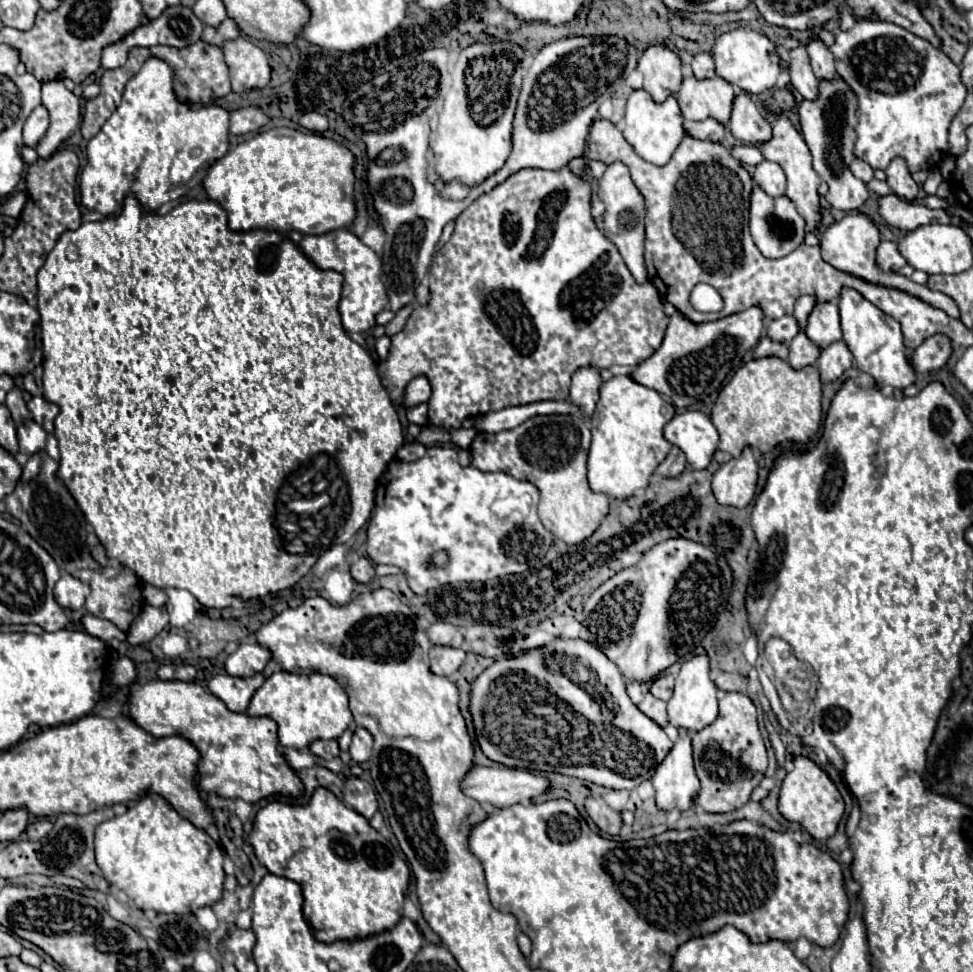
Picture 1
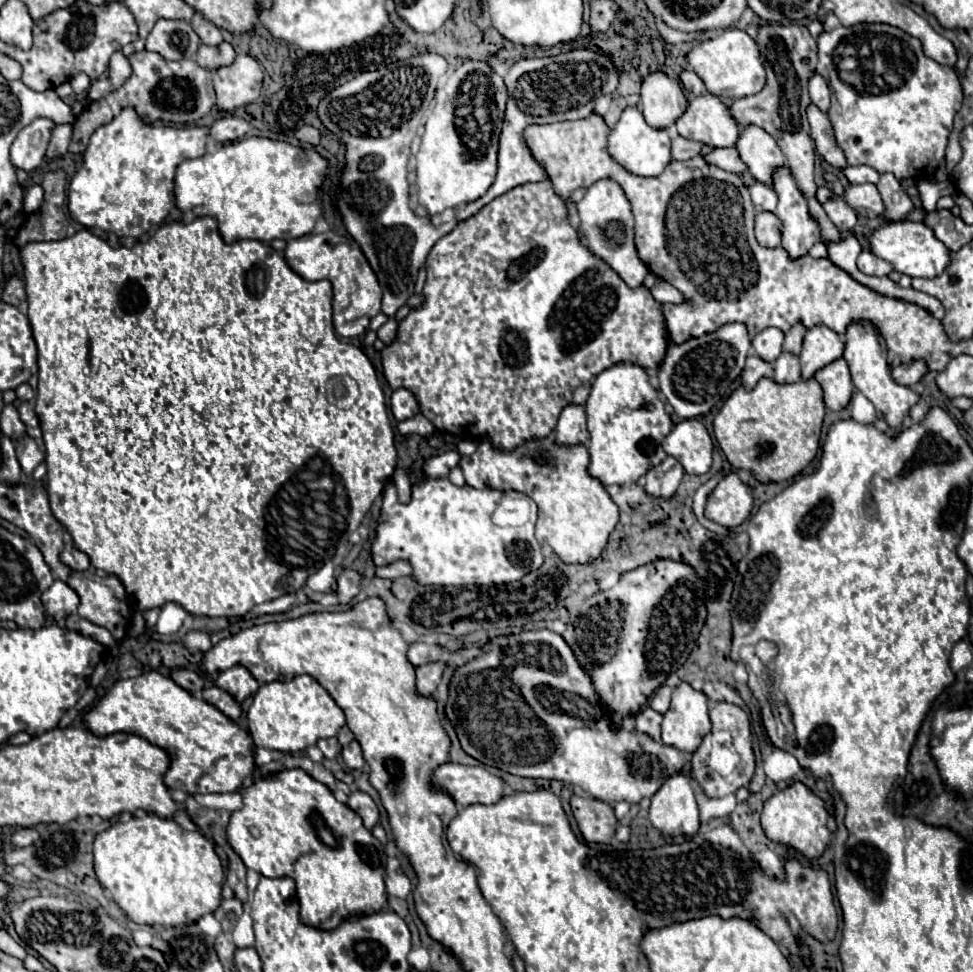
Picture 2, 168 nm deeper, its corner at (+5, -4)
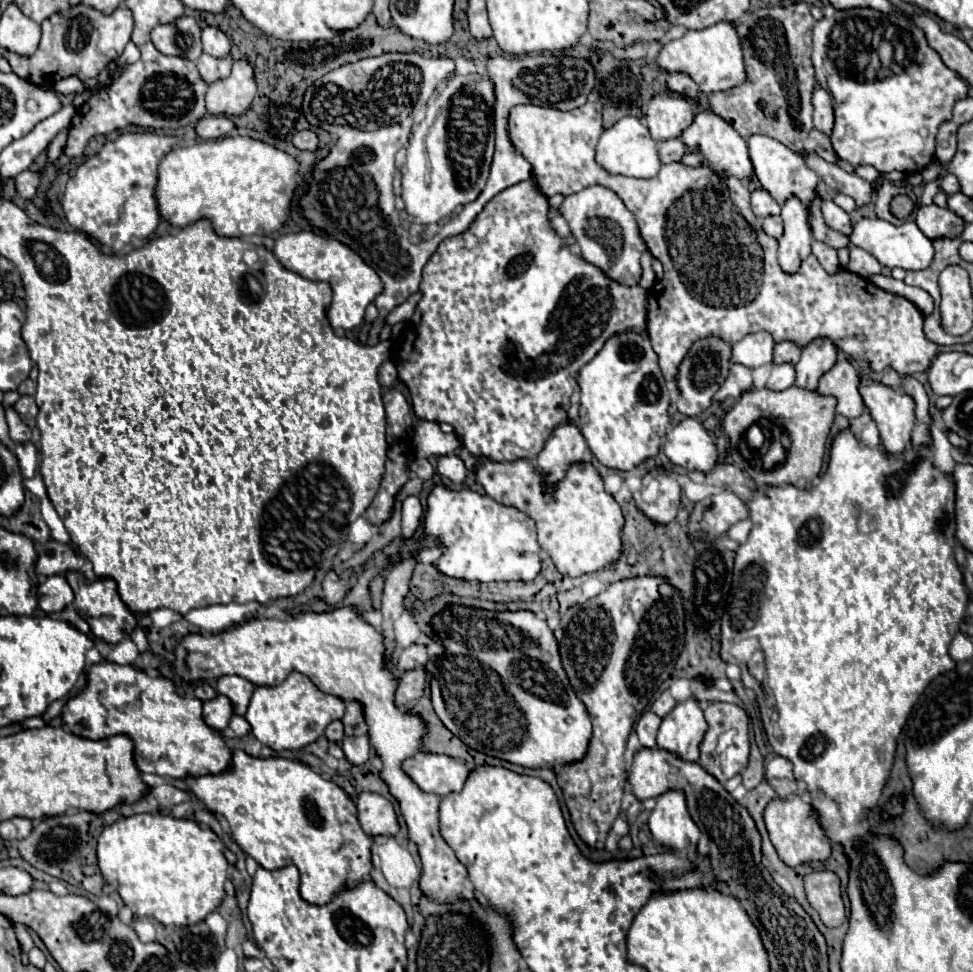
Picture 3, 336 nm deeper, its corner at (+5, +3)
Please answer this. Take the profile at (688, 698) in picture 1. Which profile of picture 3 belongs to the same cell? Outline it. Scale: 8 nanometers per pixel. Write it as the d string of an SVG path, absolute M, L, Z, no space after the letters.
M689 698L685 704L677 704L661 722L657 734L657 746L679 756L685 762L699 760L699 744L707 732L707 722L697 700Z

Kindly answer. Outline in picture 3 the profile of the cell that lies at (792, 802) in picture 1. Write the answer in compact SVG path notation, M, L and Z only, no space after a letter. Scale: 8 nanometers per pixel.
M799 796L783 802L783 800L771 800L765 808L765 826L769 832L769 838L779 854L779 858L787 864L787 866L799 866L805 862L825 862L831 856L831 842L825 836L817 816L813 814L811 806L807 802L803 802Z

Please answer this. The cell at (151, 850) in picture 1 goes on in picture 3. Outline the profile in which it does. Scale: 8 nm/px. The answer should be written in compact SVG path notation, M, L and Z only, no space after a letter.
M133 814L121 818L107 826L97 840L97 858L105 882L119 892L135 916L149 916L165 926L195 926L203 922L209 912L219 908L227 880L227 860L223 852L225 846L211 828L201 828L193 820L179 820L169 814Z

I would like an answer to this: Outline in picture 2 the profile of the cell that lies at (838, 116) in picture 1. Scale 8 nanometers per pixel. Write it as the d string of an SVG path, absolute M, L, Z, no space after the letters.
M835 195L835 197L827 199L823 203L823 209L839 231L851 231L853 229L855 221L857 221L857 213L855 213L853 207L847 205L843 195Z

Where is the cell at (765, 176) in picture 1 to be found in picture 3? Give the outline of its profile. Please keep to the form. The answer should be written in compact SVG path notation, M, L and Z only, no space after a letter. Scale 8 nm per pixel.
M755 190L755 192L751 194L751 208L753 208L753 212L755 212L755 216L757 216L759 220L763 220L763 218L767 218L767 216L777 216L777 214L781 214L779 204L777 204L765 190Z

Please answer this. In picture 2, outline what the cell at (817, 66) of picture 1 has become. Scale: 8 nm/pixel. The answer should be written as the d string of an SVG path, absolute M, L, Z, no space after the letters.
M813 73L811 79L809 79L809 95L811 95L811 101L827 111L829 109L829 101L831 101L831 89L827 85L827 81L819 75L819 73Z

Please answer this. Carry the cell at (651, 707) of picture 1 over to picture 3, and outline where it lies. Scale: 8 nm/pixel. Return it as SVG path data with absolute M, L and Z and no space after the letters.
M645 712L637 726L635 726L635 732L639 736L639 742L643 748L655 748L655 738L657 738L657 730L659 730L659 724L661 724L661 718L653 712Z

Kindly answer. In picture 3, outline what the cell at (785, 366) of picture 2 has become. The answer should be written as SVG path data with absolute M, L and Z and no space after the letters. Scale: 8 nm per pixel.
M773 364L773 370L769 374L769 380L767 380L765 388L781 392L781 390L791 388L793 382L795 382L795 368L791 364L781 364L781 366Z

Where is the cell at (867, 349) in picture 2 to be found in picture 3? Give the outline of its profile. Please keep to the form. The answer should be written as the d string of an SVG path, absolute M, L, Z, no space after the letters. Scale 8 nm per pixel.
M861 376L861 396L863 396L863 402L865 402L873 422L879 428L881 444L885 446L887 454L901 456L907 450L907 446L911 444L911 432L915 426L915 412L913 412L915 402L911 400L911 396L903 394L901 390L893 390L875 380L867 380L867 376Z

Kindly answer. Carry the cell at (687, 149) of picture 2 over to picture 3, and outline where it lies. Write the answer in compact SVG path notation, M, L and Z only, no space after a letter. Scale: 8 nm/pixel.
M679 138L659 142L659 160L661 160L661 164L679 162L681 156L685 154L685 150L687 150L687 146Z

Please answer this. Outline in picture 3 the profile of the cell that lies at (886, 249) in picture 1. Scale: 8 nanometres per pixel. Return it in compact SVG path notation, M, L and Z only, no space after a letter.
M849 246L849 262L845 268L849 272L863 276L863 278L871 278L871 276L881 272L881 264L869 252L865 252L857 246Z

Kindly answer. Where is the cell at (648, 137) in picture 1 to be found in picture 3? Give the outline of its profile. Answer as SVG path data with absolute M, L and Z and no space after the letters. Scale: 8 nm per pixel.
M625 116L617 124L613 124L613 128L603 132L595 150L595 160L603 170L611 174L631 176L631 178L653 178L661 168L657 156L657 142L647 132L647 126L633 116Z

